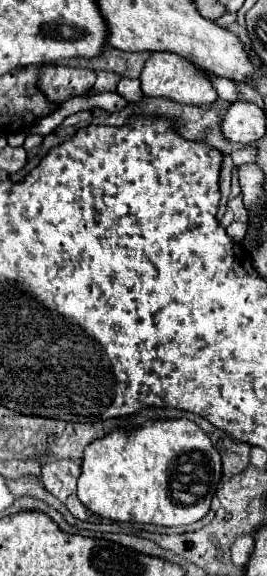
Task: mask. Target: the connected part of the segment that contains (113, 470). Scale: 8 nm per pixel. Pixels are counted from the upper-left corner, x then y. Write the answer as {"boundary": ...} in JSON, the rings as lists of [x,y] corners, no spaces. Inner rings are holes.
{"boundary":[[[147,421],[131,435],[113,431],[87,445],[77,495],[89,511],[111,521],[177,527],[207,515],[219,479],[219,453],[193,421]]]}

